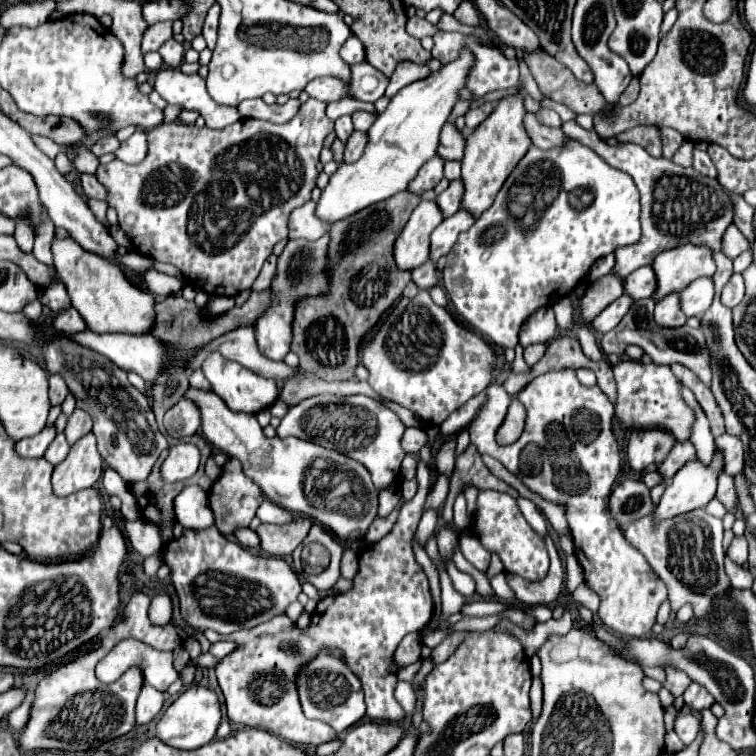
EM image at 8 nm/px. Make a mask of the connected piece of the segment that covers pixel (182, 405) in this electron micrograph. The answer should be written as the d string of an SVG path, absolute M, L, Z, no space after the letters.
M182 398L178 404L174 404L164 416L164 428L172 438L184 438L196 434L200 424L202 424L200 410L196 402L188 398Z

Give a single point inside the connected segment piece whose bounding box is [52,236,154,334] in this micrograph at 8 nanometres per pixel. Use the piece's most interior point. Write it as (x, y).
(99, 290)

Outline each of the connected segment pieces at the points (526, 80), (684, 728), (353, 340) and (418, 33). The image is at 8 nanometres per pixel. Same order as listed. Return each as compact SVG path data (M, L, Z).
M519 60L520 78L519 82L524 88L526 94L537 101L543 100L545 97L538 89L537 83L531 75L529 68L524 60Z
M680 714L678 718L676 718L676 726L674 726L674 730L676 730L676 734L680 736L680 740L684 742L684 744L690 744L694 738L696 738L696 734L698 734L698 720L692 716L692 714Z
M404 190L384 202L378 202L376 206L368 206L366 210L360 210L354 216L340 220L332 226L332 230L330 230L332 240L330 240L330 252L328 252L330 268L332 268L330 270L332 272L330 294L324 298L306 298L296 308L292 352L296 352L300 356L300 370L314 374L326 382L354 378L354 370L360 364L360 358L358 358L360 344L378 326L382 314L400 300L404 286L410 282L410 272L400 272L396 268L394 258L392 258L392 246L418 202L420 202L418 196Z
M410 16L406 22L406 30L410 36L414 38L424 38L424 36L434 36L438 32L438 28L434 24L430 24L426 18L418 18L418 16Z

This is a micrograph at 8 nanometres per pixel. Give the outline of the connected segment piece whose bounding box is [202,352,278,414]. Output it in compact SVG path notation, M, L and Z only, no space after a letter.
M210 352L202 364L202 372L212 384L212 390L226 402L226 406L234 412L246 412L246 414L256 414L264 408L268 408L276 398L278 398L278 386L274 380L256 376L254 372L246 370L244 366L226 360L220 352Z

